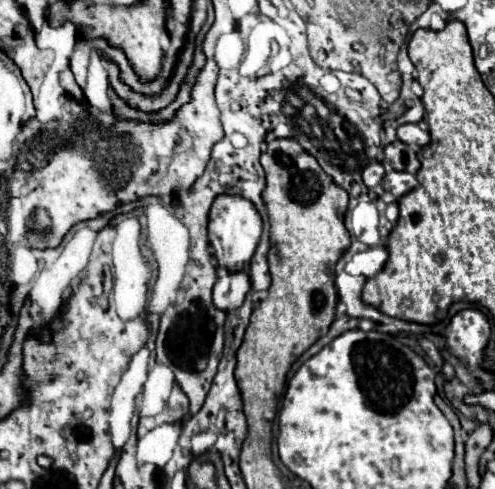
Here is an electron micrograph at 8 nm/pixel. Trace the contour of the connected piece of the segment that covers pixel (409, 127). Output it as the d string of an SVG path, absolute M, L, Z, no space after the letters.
M401 124L397 128L397 138L403 144L417 144L417 146L425 146L429 142L429 134L423 132L417 124Z

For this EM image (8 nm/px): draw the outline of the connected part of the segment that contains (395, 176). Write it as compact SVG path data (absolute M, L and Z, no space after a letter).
M391 170L391 172L387 172L387 174L383 176L381 186L383 186L385 192L391 192L393 196L401 198L403 194L415 190L415 188L419 186L419 182L417 182L417 178L415 178L413 174L409 174L409 172L397 172L397 170Z

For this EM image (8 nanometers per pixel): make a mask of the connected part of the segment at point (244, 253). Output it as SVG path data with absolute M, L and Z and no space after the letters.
M227 194L217 196L209 214L209 244L213 248L213 258L217 266L231 274L247 270L259 238L261 238L261 218L255 206L241 196L227 196Z

